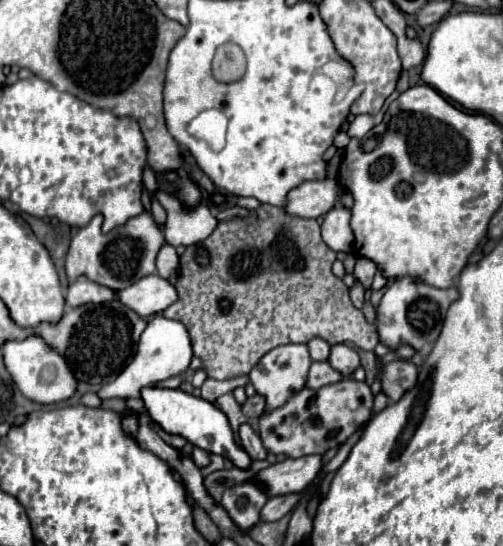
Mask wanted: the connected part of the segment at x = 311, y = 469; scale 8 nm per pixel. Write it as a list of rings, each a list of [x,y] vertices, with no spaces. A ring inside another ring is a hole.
[[[321,454],[287,458],[261,470],[255,478],[259,478],[259,482],[267,482],[267,496],[293,494],[303,492],[321,472],[321,466],[323,466]]]

